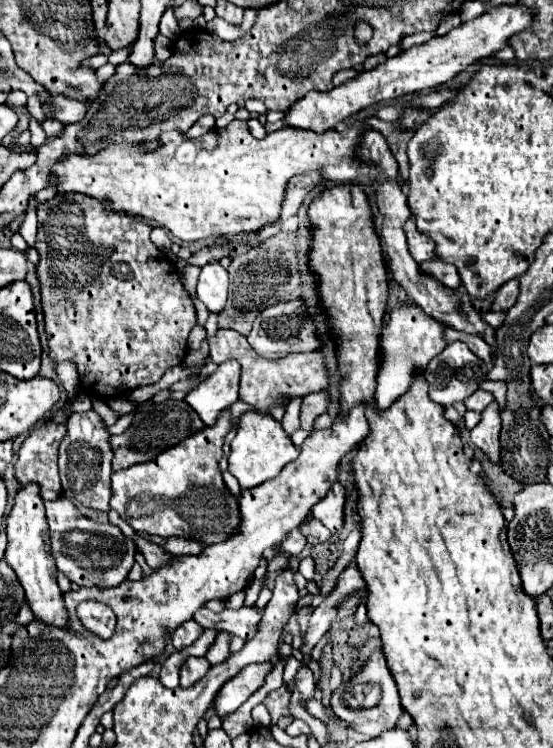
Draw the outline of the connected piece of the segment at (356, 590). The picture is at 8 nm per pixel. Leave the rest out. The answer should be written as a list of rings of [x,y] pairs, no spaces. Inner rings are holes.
[[[350,564],[340,580],[338,580],[338,586],[332,590],[332,594],[320,604],[314,608],[312,616],[310,616],[310,624],[308,624],[308,630],[306,630],[306,638],[302,642],[302,656],[308,658],[312,648],[318,644],[318,640],[326,634],[326,630],[330,628],[330,624],[334,620],[342,620],[350,614],[356,612],[366,588],[364,588],[364,580],[362,580],[362,574],[358,572],[356,564]],[[360,590],[362,590],[362,596],[360,596]]]

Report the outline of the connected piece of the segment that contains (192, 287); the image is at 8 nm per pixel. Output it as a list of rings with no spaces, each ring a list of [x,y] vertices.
[[[187,266],[182,271],[182,284],[189,295],[193,295],[196,292],[200,272],[201,268],[197,266]]]

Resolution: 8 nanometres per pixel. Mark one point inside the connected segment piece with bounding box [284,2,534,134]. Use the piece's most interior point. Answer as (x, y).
(440, 59)

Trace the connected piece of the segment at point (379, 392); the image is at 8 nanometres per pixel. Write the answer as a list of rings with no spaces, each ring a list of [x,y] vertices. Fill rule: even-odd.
[[[406,300],[396,304],[382,332],[382,370],[378,374],[378,386],[374,394],[378,408],[388,408],[396,398],[400,398],[410,388],[416,368],[426,368],[426,364],[438,356],[442,348],[446,348],[446,340],[442,340],[442,328],[448,328],[448,324],[426,316],[418,304]]]

